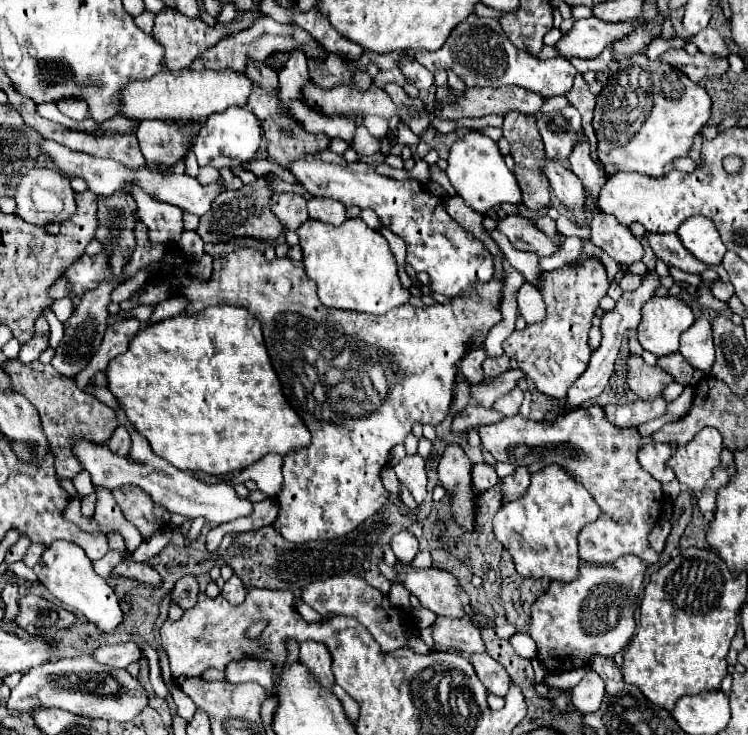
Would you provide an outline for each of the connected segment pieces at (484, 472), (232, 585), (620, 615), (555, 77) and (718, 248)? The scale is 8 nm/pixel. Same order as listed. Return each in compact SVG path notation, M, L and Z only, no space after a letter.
M477 463L471 467L471 483L477 491L487 491L491 489L495 483L499 483L499 477L495 473L495 469L491 465L485 463Z
M233 573L231 575L231 579L229 581L225 581L225 585L223 585L223 589L221 589L221 595L229 601L229 603L241 603L243 601L243 597L245 597L245 585L243 585L243 581Z
M621 557L615 565L579 565L579 577L575 581L551 581L549 589L537 597L531 607L529 637L537 643L537 659L545 665L549 673L563 673L577 667L589 665L595 655L613 659L615 653L623 651L635 631L635 607L639 587L645 577L645 563L639 557Z
M477 19L475 25L461 23L453 29L447 43L439 51L433 51L433 53L415 51L415 59L431 73L437 69L445 69L445 71L451 69L469 87L515 85L515 87L533 91L541 97L565 95L571 89L573 79L577 75L577 69L565 57L553 57L553 59L539 61L537 57L519 51L515 45L511 45L511 41L507 39L499 21L495 21L495 19Z
M691 217L675 231L683 247L707 265L719 265L727 247L723 245L715 223L707 217Z

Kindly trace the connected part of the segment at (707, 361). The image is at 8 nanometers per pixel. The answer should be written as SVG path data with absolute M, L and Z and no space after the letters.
M699 317L691 329L687 329L681 335L681 349L679 353L699 371L709 373L711 365L715 361L713 351L713 337L711 337L711 325L709 319Z

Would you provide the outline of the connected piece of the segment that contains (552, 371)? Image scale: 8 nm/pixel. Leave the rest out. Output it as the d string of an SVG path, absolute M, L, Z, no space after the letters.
M597 257L585 259L579 265L563 265L555 271L545 271L541 279L541 295L547 303L547 319L537 325L527 325L523 331L513 331L505 341L503 349L507 357L515 357L537 385L537 389L553 399L563 399L575 377L589 365L591 349L587 345L587 333L591 319L599 307L599 299L607 293L609 283L605 267Z

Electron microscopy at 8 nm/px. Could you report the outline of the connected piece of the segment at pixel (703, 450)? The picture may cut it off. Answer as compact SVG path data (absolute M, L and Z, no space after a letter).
M707 427L699 431L689 445L677 447L667 465L675 471L677 479L697 495L711 479L711 471L719 465L721 449L721 433Z

